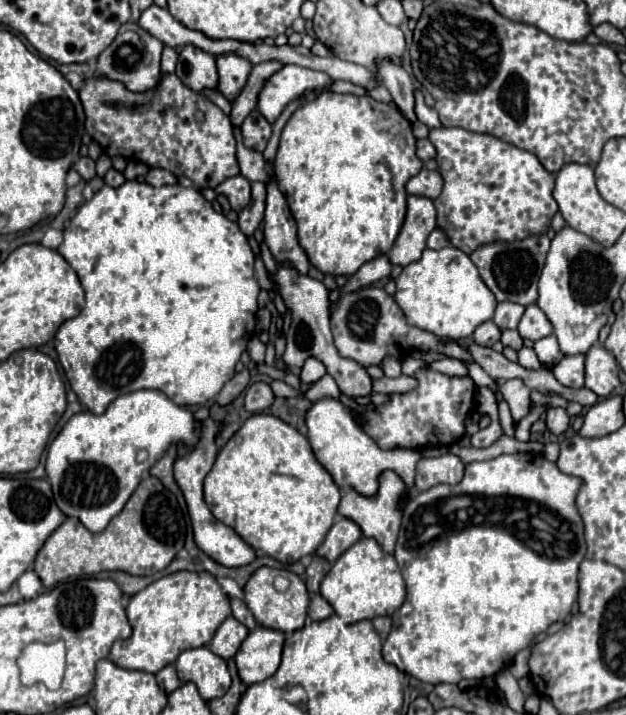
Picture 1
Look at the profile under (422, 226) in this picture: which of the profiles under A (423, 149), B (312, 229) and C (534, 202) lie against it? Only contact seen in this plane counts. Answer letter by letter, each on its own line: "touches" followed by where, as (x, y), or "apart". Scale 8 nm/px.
A: apart
B: touches (401, 226)
C: touches (436, 212)

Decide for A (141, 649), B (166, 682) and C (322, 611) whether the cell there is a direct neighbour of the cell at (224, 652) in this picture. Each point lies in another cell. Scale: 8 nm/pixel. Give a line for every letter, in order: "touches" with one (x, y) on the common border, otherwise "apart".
A: touches (217, 628)
B: apart
C: apart

